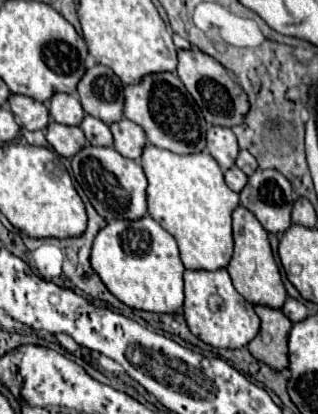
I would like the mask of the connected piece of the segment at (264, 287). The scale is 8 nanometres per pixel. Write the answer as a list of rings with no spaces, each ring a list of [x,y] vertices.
[[[237,207],[233,213],[233,237],[235,237],[235,251],[233,251],[233,257],[227,267],[231,281],[233,281],[233,287],[251,305],[265,305],[271,309],[281,309],[287,299],[287,291],[281,281],[279,267],[273,259],[269,235],[261,227],[261,223],[255,219],[255,215],[251,215],[251,211],[247,211],[245,207]]]

